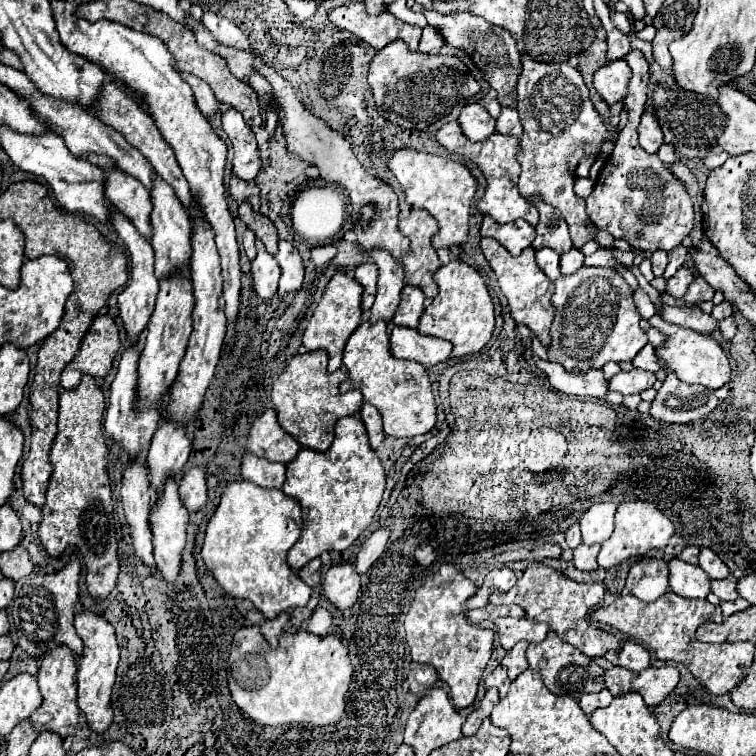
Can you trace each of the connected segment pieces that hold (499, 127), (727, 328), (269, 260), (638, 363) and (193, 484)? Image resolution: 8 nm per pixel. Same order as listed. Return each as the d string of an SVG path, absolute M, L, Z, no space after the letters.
M502 106L500 116L496 118L496 132L500 134L508 134L508 136L522 136L522 124L518 120L518 112L516 108L506 108Z
M734 316L722 320L720 326L718 326L718 330L720 330L720 334L724 336L724 340L732 340L734 334L736 334L736 322L734 322Z
M256 240L256 250L258 250L258 254L252 262L252 284L260 298L270 300L278 288L280 268L278 268L278 262L274 260L274 256L266 252L266 248L260 240Z
M647 343L646 346L636 354L636 358L632 360L634 368L644 368L644 370L650 370L650 372L658 372L658 370L662 370L660 364L658 364L658 360L656 360L654 351L655 347L652 346L652 344Z
M190 468L182 478L178 486L180 498L188 512L196 512L200 506L206 504L206 480L202 468Z

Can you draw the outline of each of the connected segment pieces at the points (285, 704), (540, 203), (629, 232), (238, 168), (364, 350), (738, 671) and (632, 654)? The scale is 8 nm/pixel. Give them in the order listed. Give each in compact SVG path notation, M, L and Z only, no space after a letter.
M258 626L240 628L234 634L228 658L228 688L236 706L262 726L282 726L290 722L326 726L338 722L344 714L344 696L350 688L350 680L352 664L348 658L348 650L332 634L316 636L306 630L298 630L294 634L286 632L280 636L280 644L274 650L270 650L266 640L262 640Z
M530 196L528 198L538 214L540 214L540 222L536 226L536 238L532 242L534 248L554 248L558 254L564 254L572 248L572 240L570 240L570 232L568 232L568 224L566 220L562 220L562 214L546 204L540 196Z
M632 50L624 60L632 68L632 78L628 84L630 92L624 100L624 108L628 110L628 122L618 136L614 152L606 158L606 164L600 170L594 192L586 198L586 212L598 228L606 230L614 238L626 240L634 248L644 248L648 252L668 252L690 234L694 222L694 208L682 182L660 162L656 154L642 152L638 144L636 126L650 94L648 62L640 50Z
M234 108L222 112L222 128L232 142L234 174L242 180L254 180L260 168L260 156L252 128L248 128L242 114Z
M384 320L378 322L362 322L346 342L344 348L343 367L348 370L348 384L362 392L364 402L370 402L378 408L384 424L384 432L394 438L418 436L426 434L436 424L436 402L430 388L430 380L426 368L418 362L398 360L390 354L388 348L388 324Z
M666 592L656 602L642 602L634 596L622 594L610 606L598 608L592 614L592 618L644 644L648 650L656 652L658 660L662 662L668 662L668 660L682 662L692 672L692 676L702 686L706 686L710 694L728 694L734 686L742 682L746 666L750 666L750 660L754 660L752 642L704 644L696 640L694 634L702 622L708 622L708 620L722 622L722 610L718 606L712 606L708 600L686 600L682 596L674 596L672 592Z
M626 642L622 646L622 650L618 652L618 664L632 670L632 672L640 672L650 666L648 650L636 642Z

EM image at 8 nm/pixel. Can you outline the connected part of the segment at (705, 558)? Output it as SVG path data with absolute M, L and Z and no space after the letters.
M702 548L700 552L700 568L712 578L712 580L722 580L730 574L728 566L718 558L718 554L714 554L710 548Z

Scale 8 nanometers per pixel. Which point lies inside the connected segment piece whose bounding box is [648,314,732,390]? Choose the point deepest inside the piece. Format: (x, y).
(695, 358)

